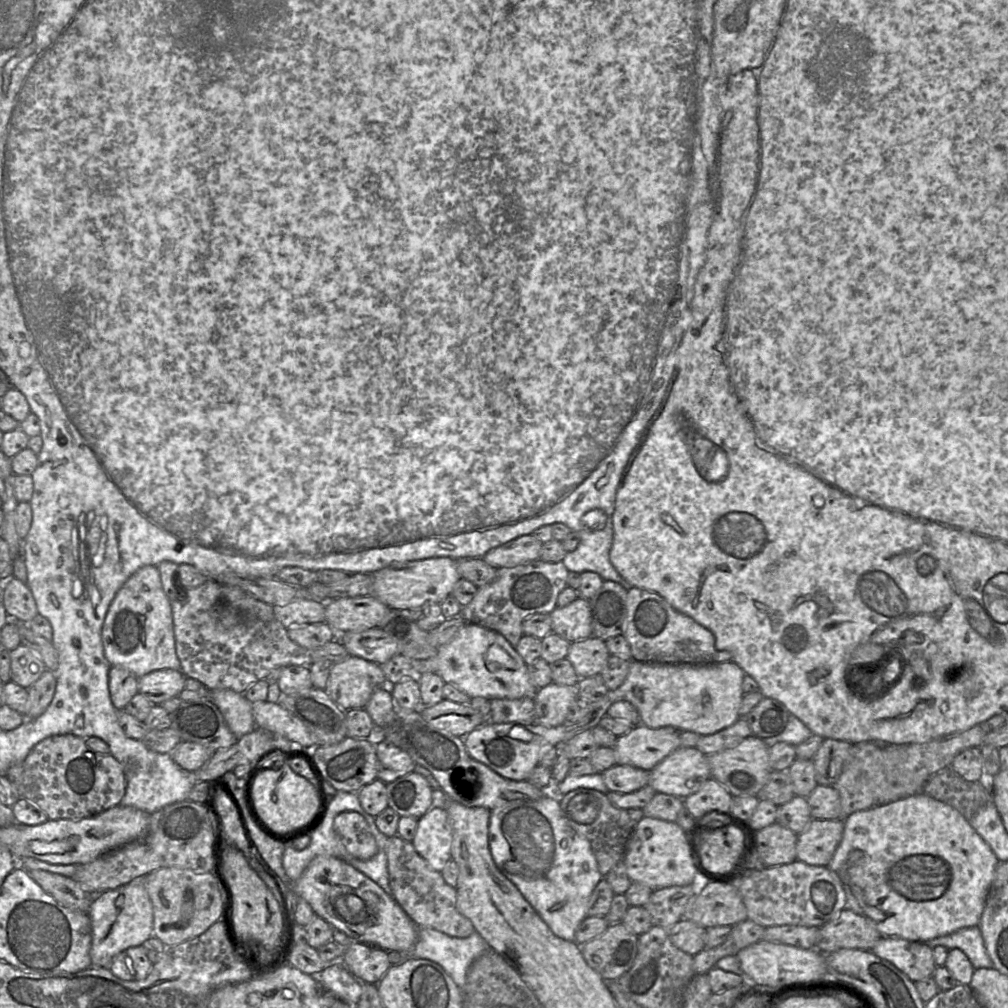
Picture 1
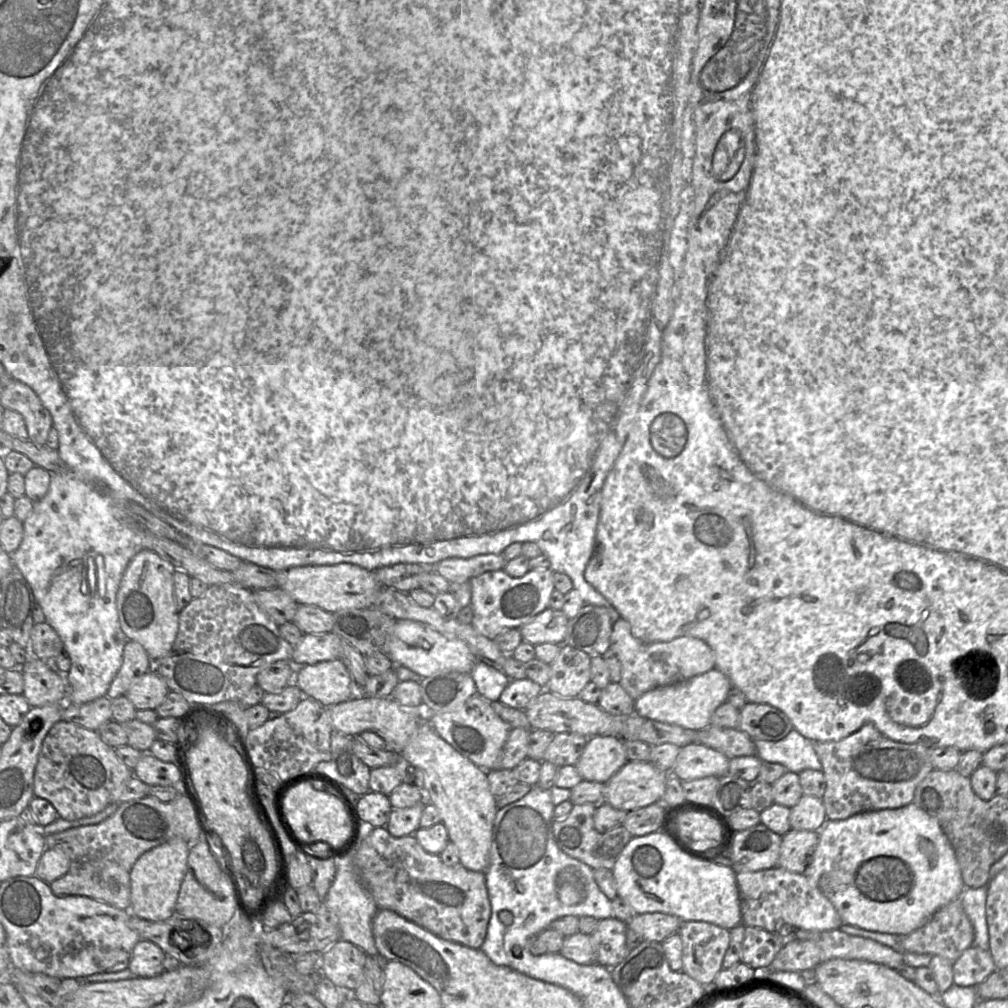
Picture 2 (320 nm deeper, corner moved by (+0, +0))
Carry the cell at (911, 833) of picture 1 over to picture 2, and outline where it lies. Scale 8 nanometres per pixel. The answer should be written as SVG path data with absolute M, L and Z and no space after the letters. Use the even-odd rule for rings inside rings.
M914 802L899 808L863 811L844 820L827 820L818 833L819 840L810 855L803 874L812 886L829 899L840 915L843 924L850 924L869 931L904 936L926 924L939 909L961 897L965 890L956 854L947 836L938 821L920 809Z

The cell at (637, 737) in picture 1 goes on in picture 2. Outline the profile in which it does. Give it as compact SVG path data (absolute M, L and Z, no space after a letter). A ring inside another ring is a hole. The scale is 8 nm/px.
M594 736L575 764L582 780L605 784L628 762L623 740L613 736Z

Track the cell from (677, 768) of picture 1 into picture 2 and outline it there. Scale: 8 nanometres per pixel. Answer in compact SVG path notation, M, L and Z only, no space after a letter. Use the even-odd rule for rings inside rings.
M628 761L605 783L603 801L625 812L662 803L668 773L650 762Z

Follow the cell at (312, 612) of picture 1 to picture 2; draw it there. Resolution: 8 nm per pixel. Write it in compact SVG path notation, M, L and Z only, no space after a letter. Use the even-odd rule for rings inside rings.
M281 588L251 590L261 610L278 626L292 622L299 604Z

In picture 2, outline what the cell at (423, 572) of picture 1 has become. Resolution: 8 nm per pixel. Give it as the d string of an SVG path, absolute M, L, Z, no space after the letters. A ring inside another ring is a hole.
M354 564L312 565L293 567L276 573L277 587L287 592L299 605L314 605L335 613L340 610L373 607L380 585L373 572Z

